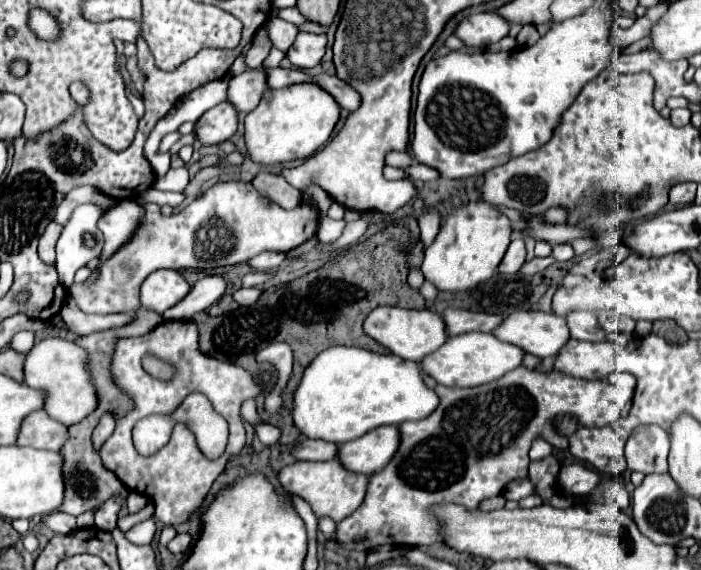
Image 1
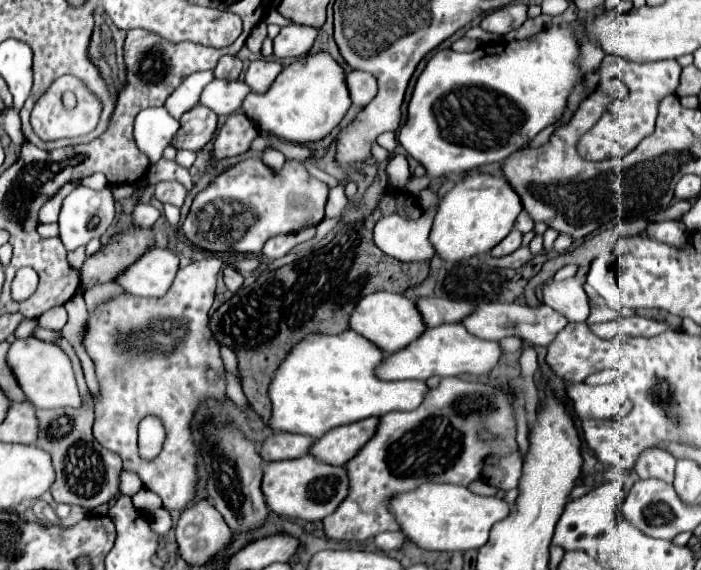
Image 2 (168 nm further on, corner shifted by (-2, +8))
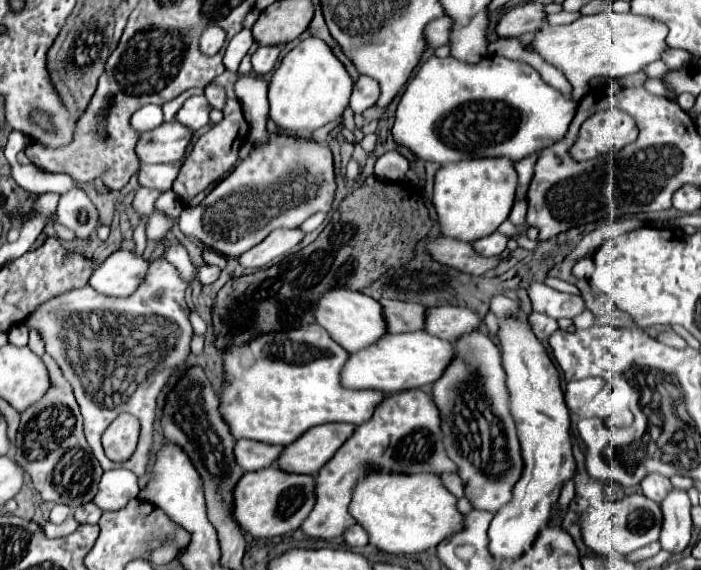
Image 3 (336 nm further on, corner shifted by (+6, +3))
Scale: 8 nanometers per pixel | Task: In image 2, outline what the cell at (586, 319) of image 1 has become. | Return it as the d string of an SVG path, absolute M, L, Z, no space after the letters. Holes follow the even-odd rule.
M577 272L573 278L563 280L563 282L549 282L543 288L543 302L551 308L555 308L557 312L561 312L569 322L585 322L589 316L589 302L587 302L587 294L585 294L585 278L587 272Z

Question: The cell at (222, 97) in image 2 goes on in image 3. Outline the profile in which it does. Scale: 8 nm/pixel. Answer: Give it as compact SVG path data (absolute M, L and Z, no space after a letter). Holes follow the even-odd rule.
M195 95L183 103L175 119L181 125L187 125L187 129L199 131L201 127L209 125L209 111L211 111L211 105L207 103L207 99L203 95Z

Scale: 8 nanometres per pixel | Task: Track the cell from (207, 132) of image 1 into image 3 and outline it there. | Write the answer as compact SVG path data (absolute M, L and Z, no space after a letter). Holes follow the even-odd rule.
M179 121L163 123L139 137L135 153L141 163L177 163L191 141L191 129Z

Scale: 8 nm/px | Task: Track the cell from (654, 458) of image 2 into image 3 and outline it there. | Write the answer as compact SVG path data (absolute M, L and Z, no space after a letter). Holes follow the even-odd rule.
M649 475L649 477L645 477L643 483L641 483L641 487L643 487L643 495L649 497L649 499L653 499L655 503L661 503L667 497L667 493L673 489L673 485L669 483L669 479L661 477L661 475Z

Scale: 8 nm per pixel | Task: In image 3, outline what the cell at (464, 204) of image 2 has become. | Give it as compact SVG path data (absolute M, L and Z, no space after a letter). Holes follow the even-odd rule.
M507 157L499 159L471 159L455 161L455 165L443 165L435 173L435 193L433 205L437 211L437 221L445 237L455 237L463 241L475 241L493 233L507 217L513 207L517 187L515 163Z

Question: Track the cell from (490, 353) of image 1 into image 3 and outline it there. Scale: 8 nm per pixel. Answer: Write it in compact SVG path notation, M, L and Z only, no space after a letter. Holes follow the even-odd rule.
M423 331L411 333L385 333L359 353L349 353L347 365L343 365L341 385L347 389L375 389L383 393L399 393L405 389L419 389L437 381L445 367L453 359L453 347L449 341L433 337Z

